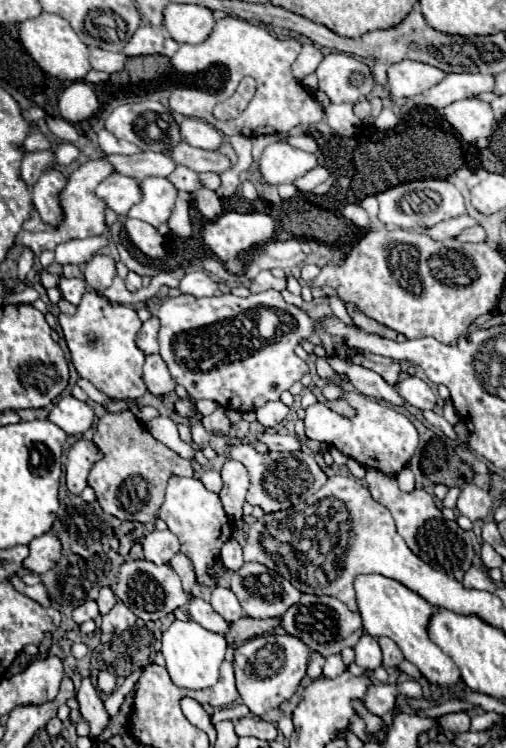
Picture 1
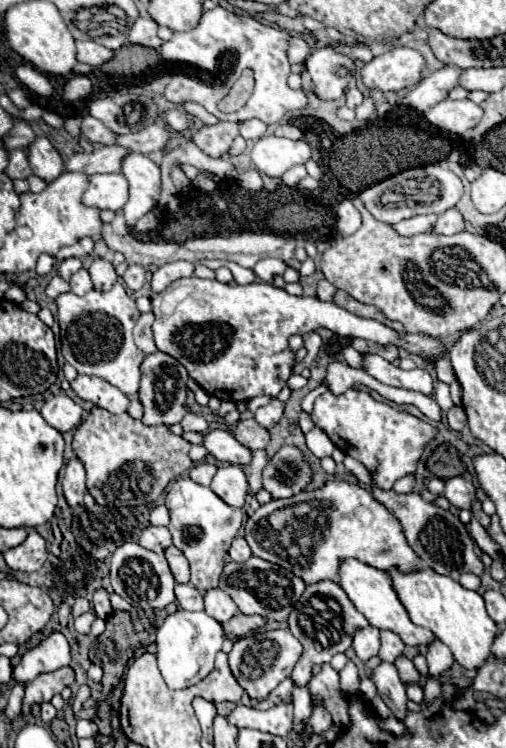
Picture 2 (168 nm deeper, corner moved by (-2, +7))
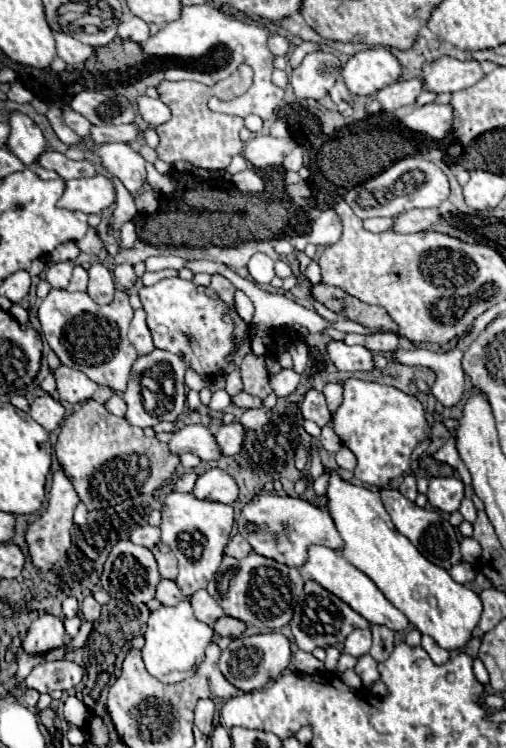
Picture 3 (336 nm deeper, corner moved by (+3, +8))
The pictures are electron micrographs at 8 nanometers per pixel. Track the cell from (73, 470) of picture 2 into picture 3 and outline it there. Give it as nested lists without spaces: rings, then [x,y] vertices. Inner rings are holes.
[[[56,470],[54,476],[52,476],[52,488],[50,488],[50,498],[48,498],[48,508],[24,532],[24,540],[28,544],[28,554],[32,558],[32,564],[40,572],[48,572],[70,550],[70,546],[72,546],[70,530],[72,530],[72,524],[74,524],[72,522],[72,514],[74,514],[74,508],[76,508],[78,502],[80,502],[80,498],[78,498],[74,486],[70,484],[70,480],[66,478],[66,474],[62,470]]]

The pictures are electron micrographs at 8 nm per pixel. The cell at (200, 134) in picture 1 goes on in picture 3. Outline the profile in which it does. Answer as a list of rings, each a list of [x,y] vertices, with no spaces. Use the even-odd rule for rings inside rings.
[[[138,96],[138,100],[136,100],[136,108],[138,108],[140,116],[142,116],[150,126],[160,126],[160,124],[164,124],[164,122],[170,120],[168,106],[166,106],[164,102],[160,102],[158,98]]]

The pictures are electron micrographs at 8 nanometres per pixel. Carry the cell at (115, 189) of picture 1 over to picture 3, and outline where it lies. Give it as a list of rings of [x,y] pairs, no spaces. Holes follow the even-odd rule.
[[[102,174],[94,178],[66,180],[64,196],[58,200],[58,208],[78,210],[84,214],[98,214],[114,202],[114,186]]]

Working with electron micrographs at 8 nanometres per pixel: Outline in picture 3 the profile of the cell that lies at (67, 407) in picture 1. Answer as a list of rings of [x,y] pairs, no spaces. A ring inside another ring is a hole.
[[[50,394],[38,396],[32,404],[30,404],[30,416],[46,430],[52,432],[60,426],[60,422],[64,420],[64,408],[58,400],[54,400]]]

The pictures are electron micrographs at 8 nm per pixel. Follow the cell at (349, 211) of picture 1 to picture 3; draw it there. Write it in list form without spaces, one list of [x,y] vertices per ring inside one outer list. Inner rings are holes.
[[[324,210],[312,222],[310,242],[316,246],[330,246],[342,236],[342,222],[334,210]]]

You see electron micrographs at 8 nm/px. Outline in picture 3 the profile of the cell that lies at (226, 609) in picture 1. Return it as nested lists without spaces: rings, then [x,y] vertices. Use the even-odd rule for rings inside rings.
[[[200,590],[200,592],[194,592],[190,596],[190,604],[194,608],[194,614],[200,622],[212,626],[220,616],[224,616],[224,610],[210,598],[210,594],[206,590]]]

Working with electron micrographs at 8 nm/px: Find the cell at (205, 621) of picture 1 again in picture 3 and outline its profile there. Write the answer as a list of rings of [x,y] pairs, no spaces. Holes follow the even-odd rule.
[[[160,580],[156,586],[156,600],[160,600],[164,606],[176,606],[180,600],[184,600],[184,596],[172,580]]]

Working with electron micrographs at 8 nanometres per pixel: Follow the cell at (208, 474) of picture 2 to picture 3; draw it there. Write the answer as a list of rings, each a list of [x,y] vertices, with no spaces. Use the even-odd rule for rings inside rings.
[[[186,472],[184,476],[180,476],[180,478],[176,480],[176,484],[174,484],[172,490],[176,490],[176,492],[192,492],[196,478],[198,478],[198,474],[194,474],[194,472]]]

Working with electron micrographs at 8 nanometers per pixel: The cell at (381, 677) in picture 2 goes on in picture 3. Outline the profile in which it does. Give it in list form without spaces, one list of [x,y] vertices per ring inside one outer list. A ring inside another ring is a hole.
[[[364,654],[364,656],[358,658],[358,662],[354,666],[354,672],[362,678],[364,686],[370,686],[372,682],[376,682],[380,678],[380,674],[378,674],[378,662],[370,654]]]

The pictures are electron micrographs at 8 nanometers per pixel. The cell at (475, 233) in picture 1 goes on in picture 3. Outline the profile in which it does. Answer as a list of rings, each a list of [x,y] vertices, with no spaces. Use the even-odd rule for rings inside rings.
[[[412,208],[408,212],[402,212],[400,216],[394,216],[394,226],[392,230],[398,234],[410,234],[410,232],[424,232],[428,226],[436,224],[440,220],[438,210],[422,210],[422,208]]]

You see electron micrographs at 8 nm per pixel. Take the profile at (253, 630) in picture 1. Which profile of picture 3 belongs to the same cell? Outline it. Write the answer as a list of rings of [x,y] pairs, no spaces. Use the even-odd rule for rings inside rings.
[[[222,616],[222,618],[216,620],[216,624],[214,624],[214,634],[216,634],[216,636],[240,638],[244,630],[246,630],[246,624],[244,624],[242,620],[236,620],[236,618],[230,618],[230,616]]]

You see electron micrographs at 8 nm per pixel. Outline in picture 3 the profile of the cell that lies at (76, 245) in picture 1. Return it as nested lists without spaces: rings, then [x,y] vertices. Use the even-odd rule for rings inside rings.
[[[64,242],[64,244],[60,244],[58,248],[54,248],[54,250],[48,254],[46,262],[48,262],[48,264],[66,262],[66,260],[74,260],[78,254],[80,254],[80,250],[78,250],[76,242]]]

